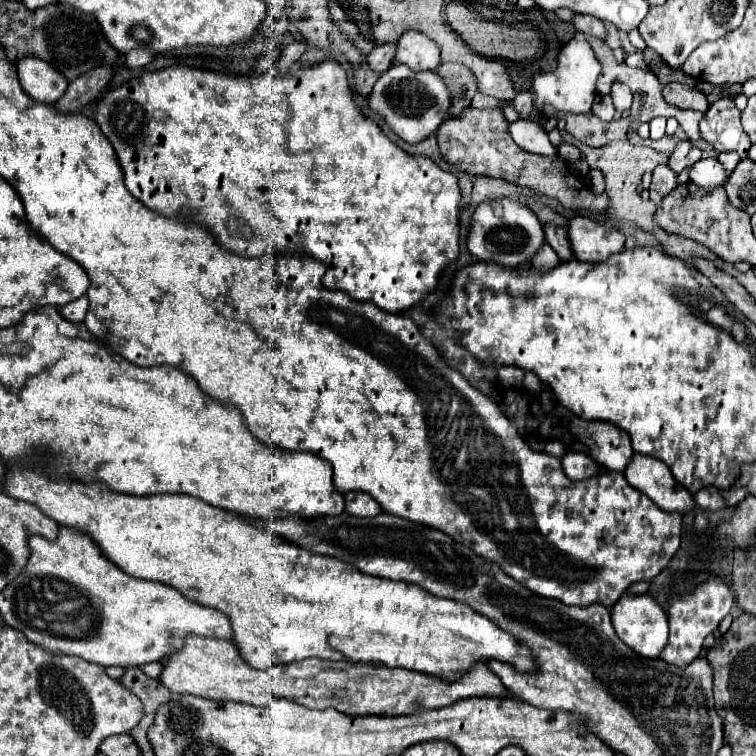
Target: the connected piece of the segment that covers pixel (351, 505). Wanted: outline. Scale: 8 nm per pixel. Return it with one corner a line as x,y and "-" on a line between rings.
350,492
344,496
344,500
346,500
344,510
354,516
378,516
378,512
382,512
378,502
362,492

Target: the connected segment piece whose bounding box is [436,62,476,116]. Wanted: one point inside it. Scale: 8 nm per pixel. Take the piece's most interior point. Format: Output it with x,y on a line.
459,80

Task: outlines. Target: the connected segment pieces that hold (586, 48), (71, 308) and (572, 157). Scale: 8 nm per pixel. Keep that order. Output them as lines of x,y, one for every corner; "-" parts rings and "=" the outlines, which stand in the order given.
576,32
576,36
560,48
556,70
554,72
538,70
530,78
528,92
534,98
536,112
544,114
546,108
554,108
554,112
572,112
572,114
590,112
594,100
598,98
596,84
598,84
598,74
600,72
602,72
602,64
598,64
598,58
594,56
592,46
588,44
588,40
582,32
=
82,296
82,298
78,298
78,300
74,300
74,302
70,302
70,304
66,304
66,306
60,308
62,316
66,320
70,320
70,322
82,322
84,316
86,316
86,310
88,310
86,296
=
562,142
562,144
559,145
559,154
563,159
570,162
574,162
582,158
581,152
578,148
565,142

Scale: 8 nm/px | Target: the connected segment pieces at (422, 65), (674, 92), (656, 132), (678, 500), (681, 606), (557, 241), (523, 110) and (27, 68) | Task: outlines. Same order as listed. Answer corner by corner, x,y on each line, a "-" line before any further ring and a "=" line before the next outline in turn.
404,32
396,40
394,62
406,64
412,70
434,70
440,64
438,46
426,38
422,32
=
670,82
664,86
664,98
668,104
676,106
676,108
686,108
686,110
700,110
706,112
708,110
708,102
706,96
696,90
690,88
686,84
678,84
678,82
=
652,118
650,120
650,138
658,140
664,136
664,128
666,128
666,118
=
636,454
624,470
624,476
634,488
646,492
646,496
650,496
650,500
654,500
662,510
684,516
696,508
694,496
674,480
670,468
660,460
=
708,580
706,584
698,586
696,590
674,598
668,608
670,638
668,638
668,646
662,652
662,658
668,664
676,664
678,668
688,666
700,654
704,638
708,634
712,634
718,628
720,620
730,612
732,602
734,602
734,594
722,580
=
544,224
544,232
546,232
546,242
552,246
552,250
560,256
562,262
574,260
574,252
572,252
572,246
568,240
568,232
564,228
554,226
554,224
=
518,92
516,98
512,100
512,108
518,112
520,118
528,118
532,114
532,98
528,92
=
34,56
18,60
18,78
24,92
42,104
54,104
68,88
62,72

